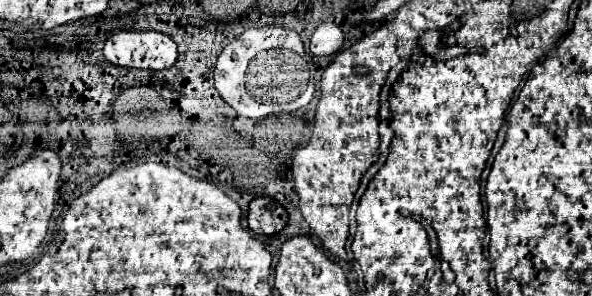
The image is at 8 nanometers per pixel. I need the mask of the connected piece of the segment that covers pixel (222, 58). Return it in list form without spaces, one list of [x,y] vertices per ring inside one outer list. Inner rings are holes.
[[[277,25],[247,29],[231,41],[217,57],[213,79],[223,101],[249,119],[295,113],[305,107],[315,93],[311,57],[307,55],[299,33]]]

